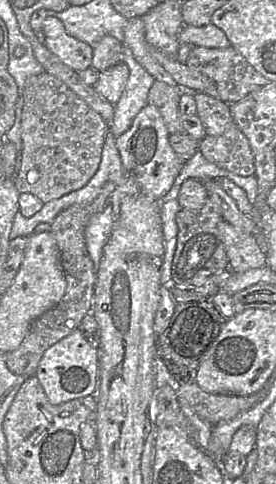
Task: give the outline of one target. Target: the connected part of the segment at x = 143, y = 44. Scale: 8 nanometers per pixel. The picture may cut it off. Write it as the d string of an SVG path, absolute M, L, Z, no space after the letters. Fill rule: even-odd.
M142 17L128 19L124 27L124 41L122 44L130 49L135 60L146 69L155 80L178 87L172 76L149 52L148 43L145 40L145 26Z

